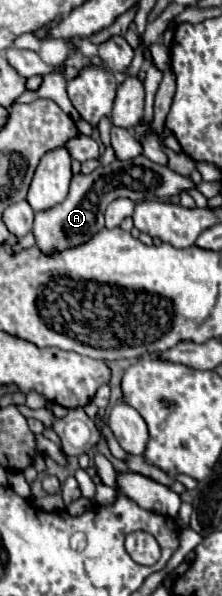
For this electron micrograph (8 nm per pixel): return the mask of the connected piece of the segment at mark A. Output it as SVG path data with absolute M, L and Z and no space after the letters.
M137 156L127 162L115 158L107 166L97 166L91 174L81 174L81 172L75 174L71 180L67 198L61 204L35 214L33 234L35 234L37 246L43 252L51 252L53 248L73 248L77 244L83 244L105 226L105 220L103 220L105 208L117 198L129 198L133 202L157 200L157 198L179 194L193 186L195 184L191 182L191 178L183 178L175 174L173 170L169 170L167 166L159 166L145 156Z

